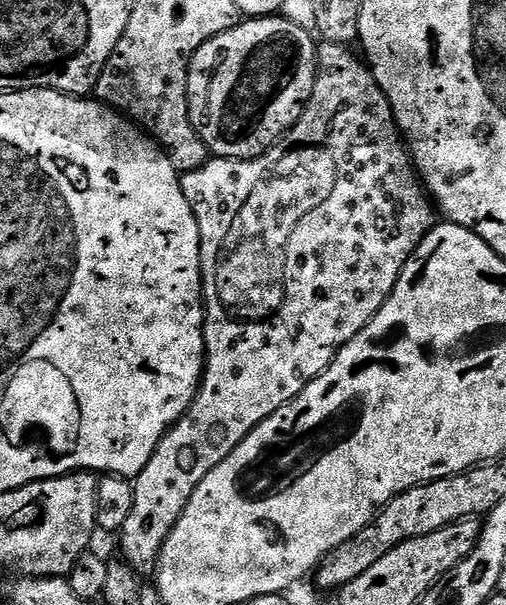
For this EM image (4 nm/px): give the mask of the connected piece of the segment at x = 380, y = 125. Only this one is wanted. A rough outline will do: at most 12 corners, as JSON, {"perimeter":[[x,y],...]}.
{"perimeter":[[320,43],[252,160],[182,173],[203,381],[134,477],[136,574],[385,306],[437,212]]}

